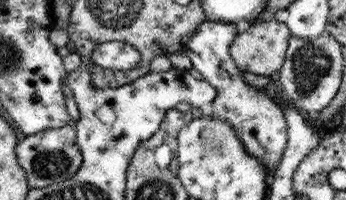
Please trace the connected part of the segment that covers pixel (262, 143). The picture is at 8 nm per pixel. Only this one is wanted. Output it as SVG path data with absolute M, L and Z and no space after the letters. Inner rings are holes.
M207 19L192 33L186 53L194 68L203 75L203 80L216 89L216 96L205 109L206 113L230 123L236 131L237 138L245 145L245 151L261 161L272 179L288 143L287 117L283 108L269 96L245 82L244 71L237 67L236 59L230 57L228 45L236 41L239 32L241 32L240 25L226 25Z

